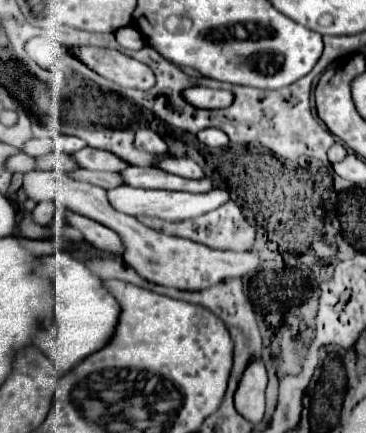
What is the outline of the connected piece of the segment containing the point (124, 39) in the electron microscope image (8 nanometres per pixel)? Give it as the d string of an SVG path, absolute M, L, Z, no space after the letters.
M122 27L116 31L116 39L126 49L138 49L138 31L134 27Z

